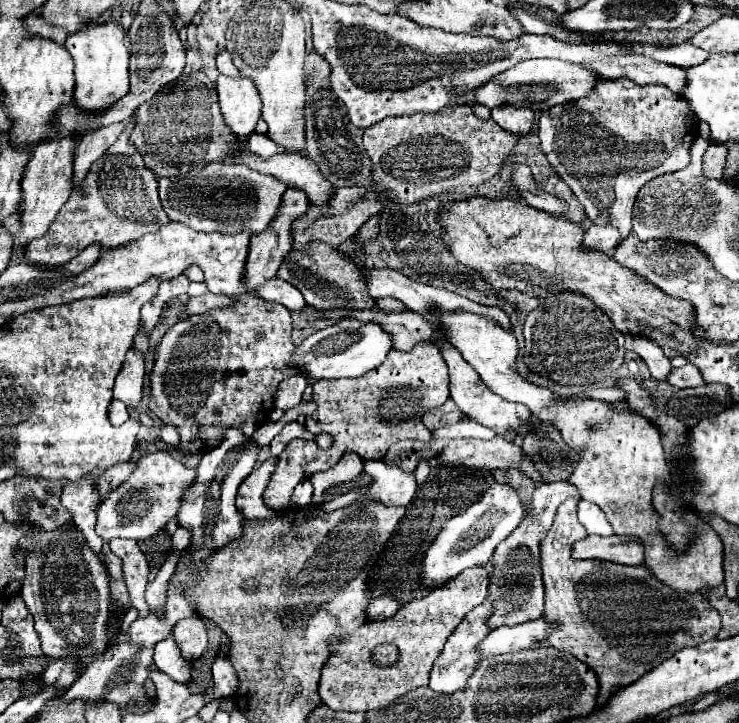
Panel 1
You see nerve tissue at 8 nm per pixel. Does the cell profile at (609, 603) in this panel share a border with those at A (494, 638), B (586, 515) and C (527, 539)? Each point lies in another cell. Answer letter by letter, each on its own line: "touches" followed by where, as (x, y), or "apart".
A: touches (550, 631)
B: touches (578, 518)
C: touches (540, 551)

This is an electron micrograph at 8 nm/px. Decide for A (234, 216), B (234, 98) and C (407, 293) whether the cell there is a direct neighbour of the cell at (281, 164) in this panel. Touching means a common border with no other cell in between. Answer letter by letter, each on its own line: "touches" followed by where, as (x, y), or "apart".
A: touches (263, 172)
B: touches (238, 155)
C: apart

